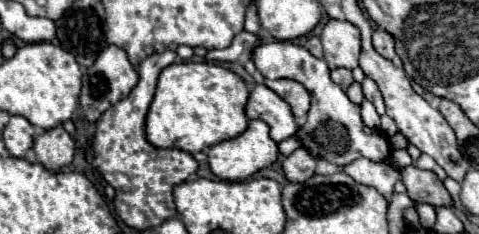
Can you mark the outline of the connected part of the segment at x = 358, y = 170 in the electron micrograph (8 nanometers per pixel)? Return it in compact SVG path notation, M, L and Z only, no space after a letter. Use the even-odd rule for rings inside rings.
M358 158L342 168L348 176L364 186L374 186L386 200L394 192L394 184L400 178L398 168L392 162L370 162L368 158Z

